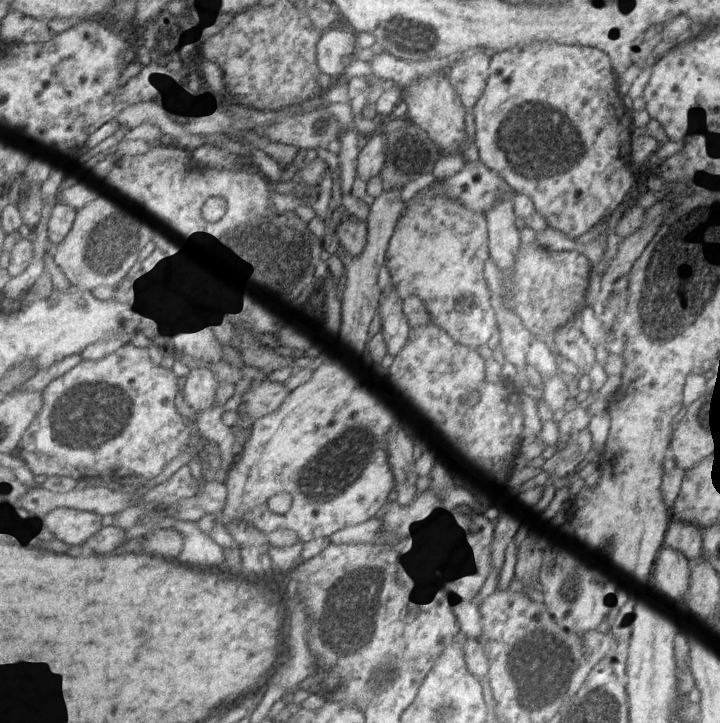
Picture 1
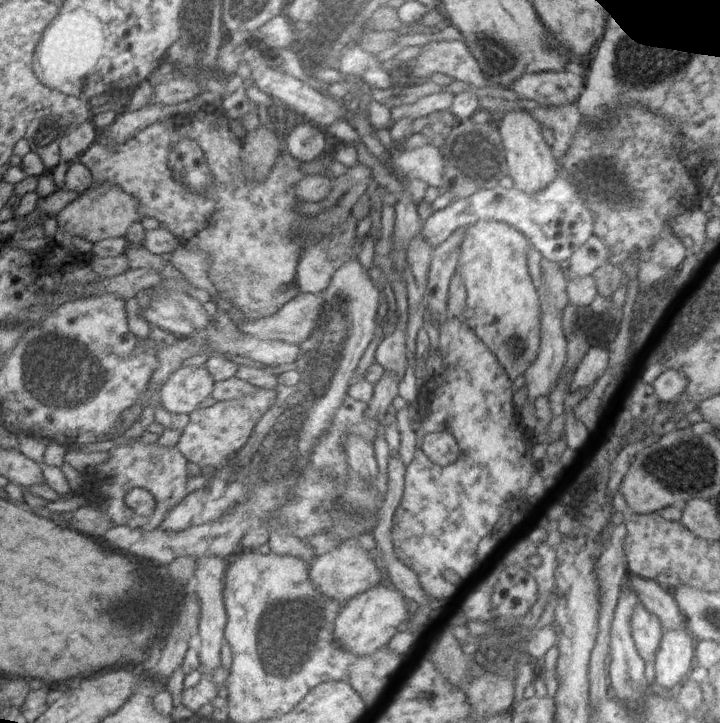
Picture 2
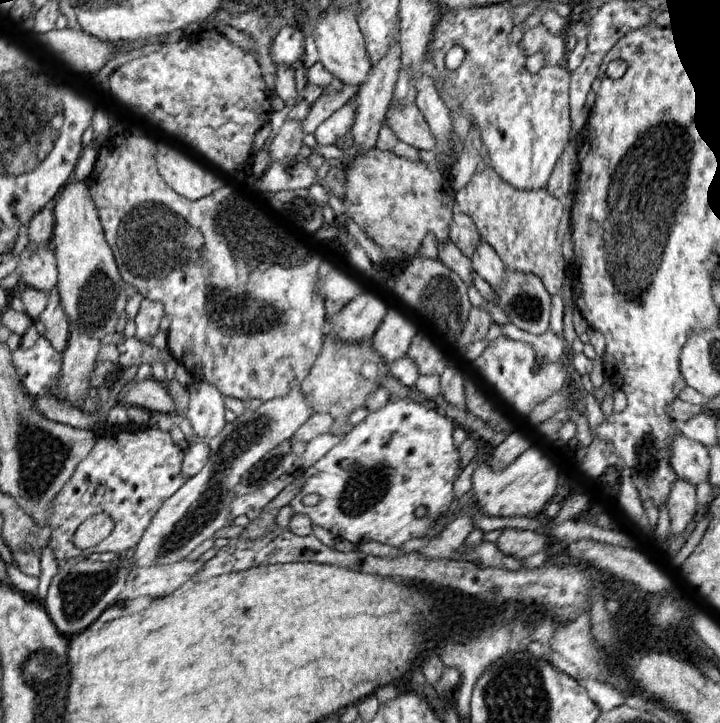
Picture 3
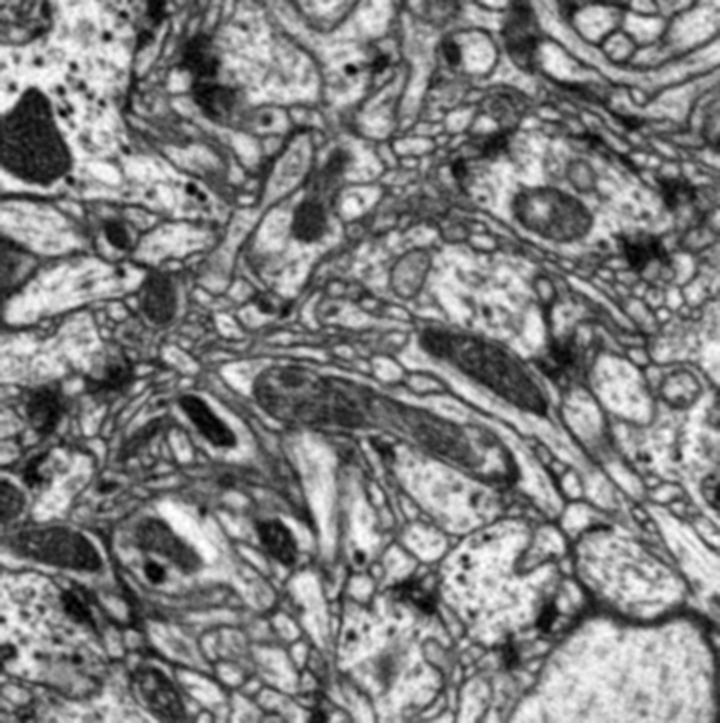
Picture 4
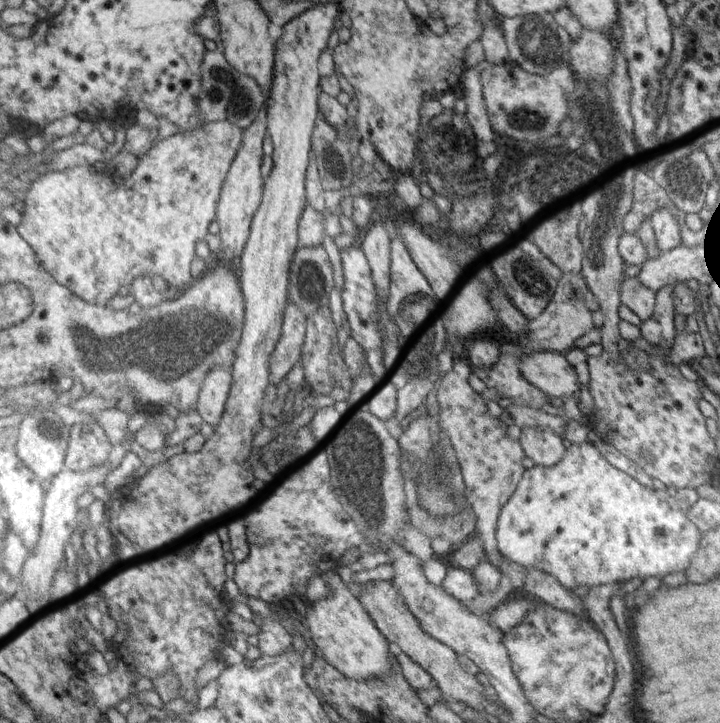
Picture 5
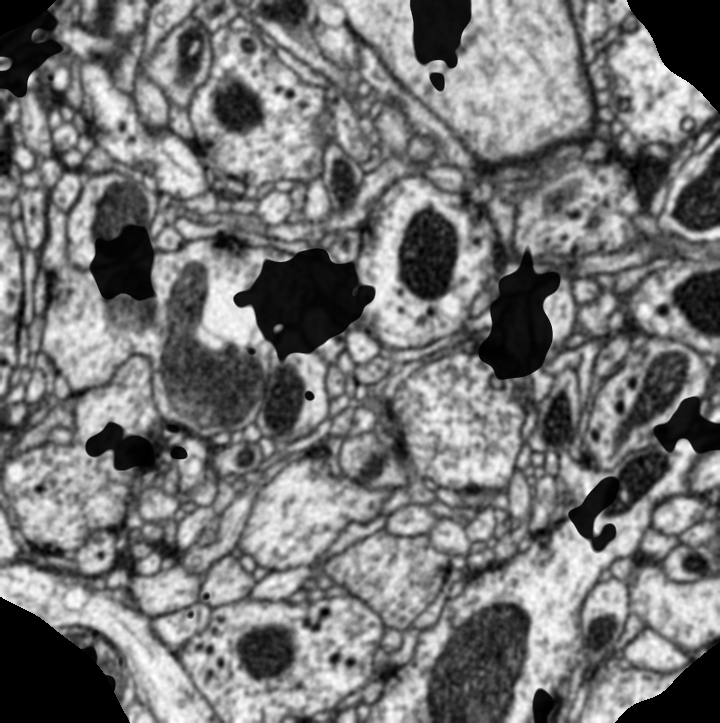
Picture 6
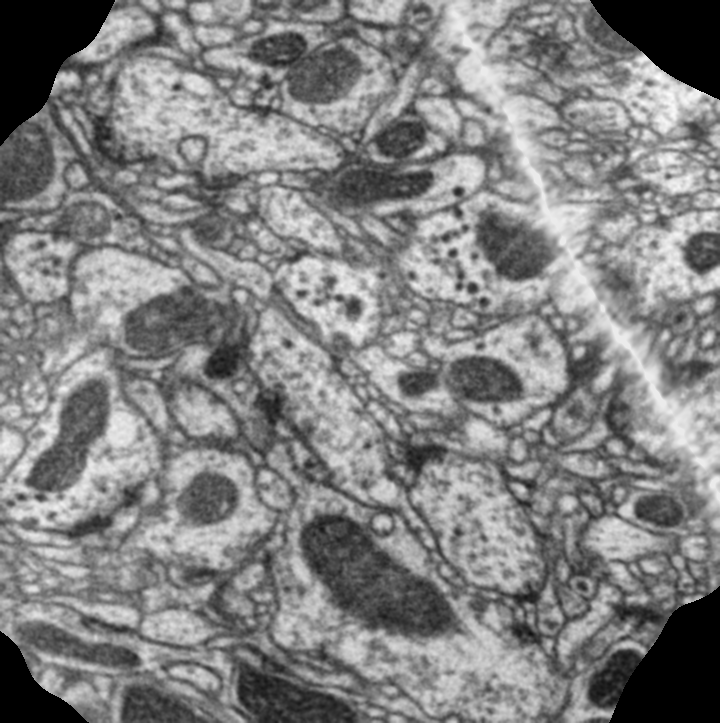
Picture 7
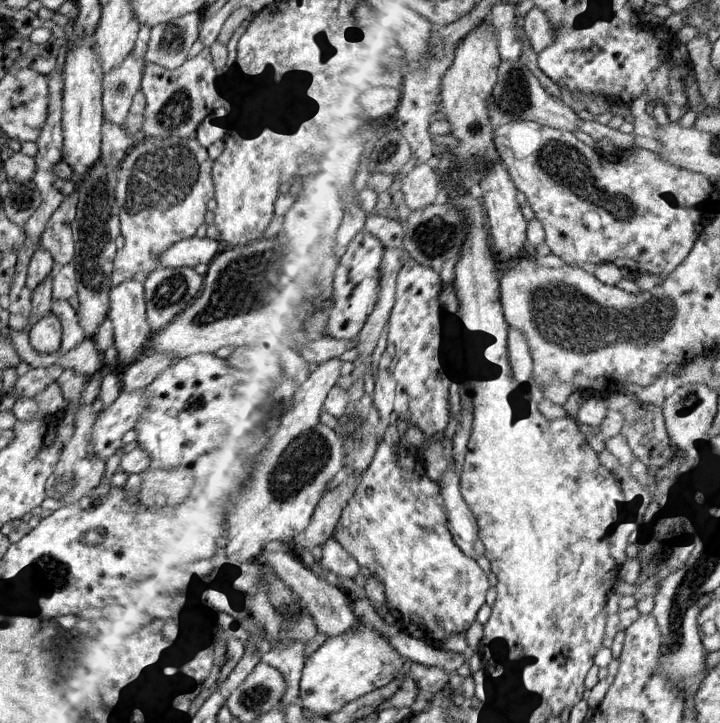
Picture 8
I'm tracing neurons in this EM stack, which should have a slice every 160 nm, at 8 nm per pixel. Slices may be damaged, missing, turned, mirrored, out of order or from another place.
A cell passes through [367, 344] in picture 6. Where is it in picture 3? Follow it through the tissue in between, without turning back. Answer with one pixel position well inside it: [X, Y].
[397, 331]

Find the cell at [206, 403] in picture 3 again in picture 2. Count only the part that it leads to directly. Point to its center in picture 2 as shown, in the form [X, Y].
[191, 386]

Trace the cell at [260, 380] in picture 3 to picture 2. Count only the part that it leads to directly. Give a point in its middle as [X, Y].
[246, 227]

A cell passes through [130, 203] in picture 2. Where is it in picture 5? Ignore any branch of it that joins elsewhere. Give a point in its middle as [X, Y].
[632, 294]

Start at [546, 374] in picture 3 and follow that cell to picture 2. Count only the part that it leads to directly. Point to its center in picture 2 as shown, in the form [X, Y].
[446, 510]

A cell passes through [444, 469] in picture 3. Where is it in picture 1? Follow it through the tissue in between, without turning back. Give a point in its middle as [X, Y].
[326, 442]

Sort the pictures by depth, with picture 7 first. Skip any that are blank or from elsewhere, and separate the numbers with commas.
7, 8, 5, 4, 2, 1, 6, 3

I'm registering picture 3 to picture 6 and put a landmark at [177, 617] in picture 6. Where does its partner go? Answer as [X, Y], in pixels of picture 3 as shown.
[385, 60]

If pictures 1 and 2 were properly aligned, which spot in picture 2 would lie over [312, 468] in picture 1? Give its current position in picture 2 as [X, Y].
[287, 469]

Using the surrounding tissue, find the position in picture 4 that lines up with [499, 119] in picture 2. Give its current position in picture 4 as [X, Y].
[122, 276]

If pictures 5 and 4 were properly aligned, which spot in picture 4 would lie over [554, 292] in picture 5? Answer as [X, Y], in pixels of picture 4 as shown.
[281, 573]

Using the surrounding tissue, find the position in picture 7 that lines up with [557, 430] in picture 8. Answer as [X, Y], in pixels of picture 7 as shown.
[284, 554]

